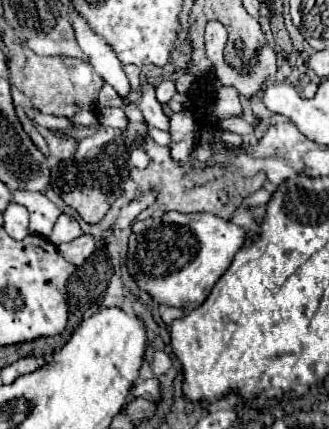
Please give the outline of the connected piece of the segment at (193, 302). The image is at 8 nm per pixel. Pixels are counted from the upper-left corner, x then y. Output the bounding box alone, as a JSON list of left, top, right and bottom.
[128,213,246,311]

